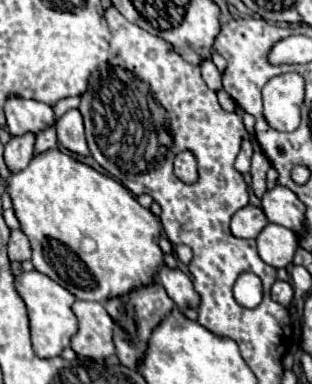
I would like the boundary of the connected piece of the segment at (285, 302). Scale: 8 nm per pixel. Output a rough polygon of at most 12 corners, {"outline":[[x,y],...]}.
{"outline":[[275,280],[271,298],[289,308],[293,302],[293,286]]}

